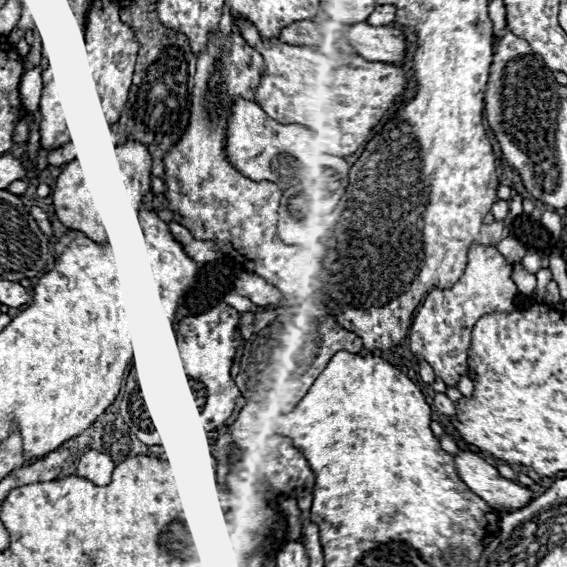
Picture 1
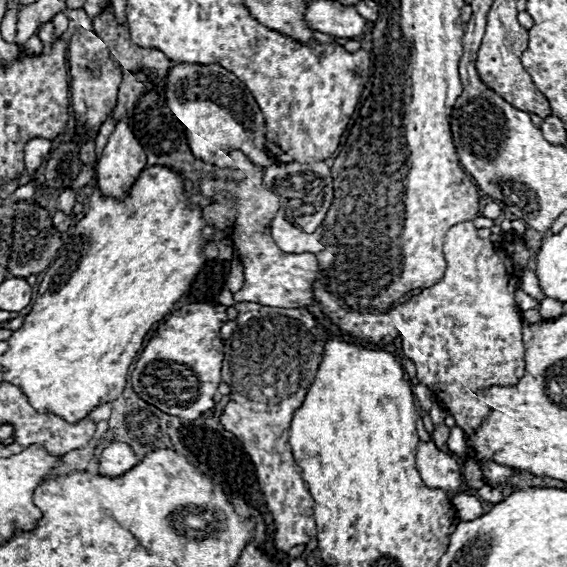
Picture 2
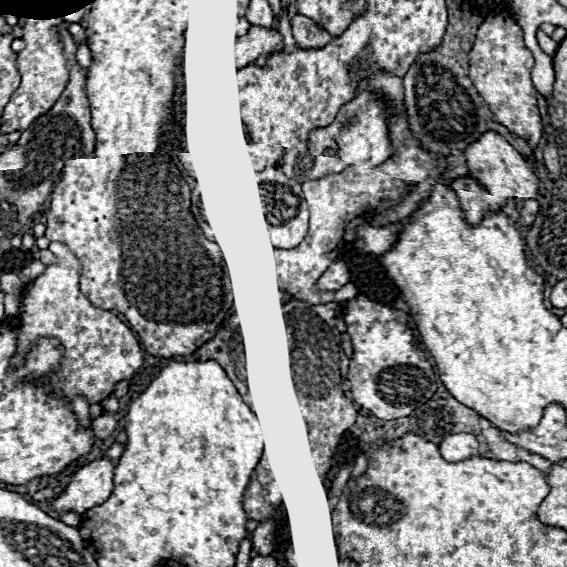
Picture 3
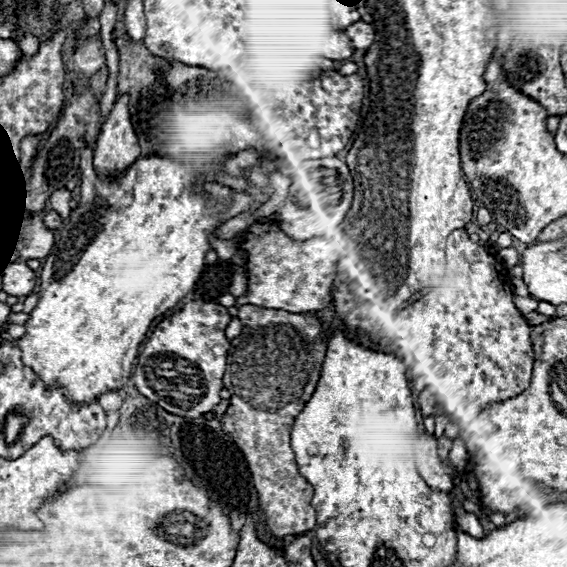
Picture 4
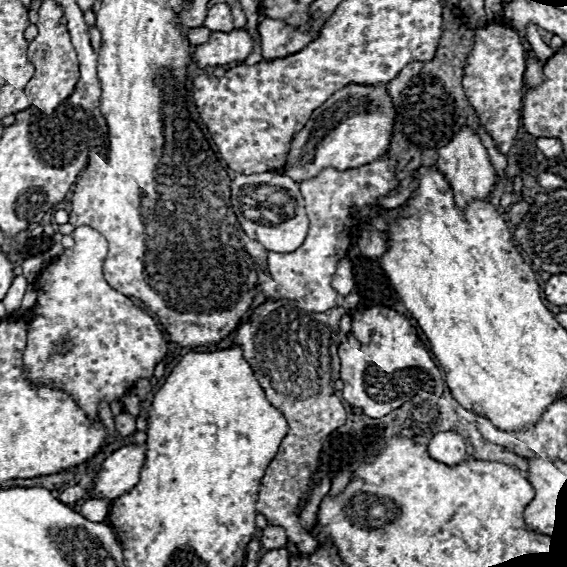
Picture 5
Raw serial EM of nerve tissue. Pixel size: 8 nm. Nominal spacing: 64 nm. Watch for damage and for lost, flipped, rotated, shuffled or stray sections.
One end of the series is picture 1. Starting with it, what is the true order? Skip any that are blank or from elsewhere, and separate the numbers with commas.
1, 3, 5, 2, 4

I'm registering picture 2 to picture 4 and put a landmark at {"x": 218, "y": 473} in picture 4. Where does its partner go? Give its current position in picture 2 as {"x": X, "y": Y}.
{"x": 220, "y": 470}

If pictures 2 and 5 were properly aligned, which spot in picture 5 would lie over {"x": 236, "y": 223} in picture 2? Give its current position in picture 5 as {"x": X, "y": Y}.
{"x": 343, "y": 218}

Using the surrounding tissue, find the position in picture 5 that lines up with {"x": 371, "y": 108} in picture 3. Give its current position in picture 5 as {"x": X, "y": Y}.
{"x": 351, "y": 111}

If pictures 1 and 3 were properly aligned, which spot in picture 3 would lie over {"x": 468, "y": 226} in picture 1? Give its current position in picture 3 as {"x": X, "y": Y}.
{"x": 77, "y": 255}

